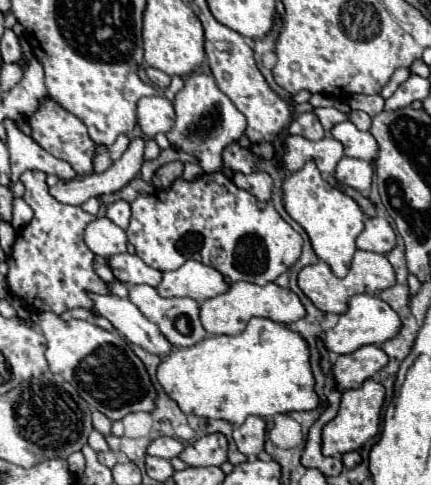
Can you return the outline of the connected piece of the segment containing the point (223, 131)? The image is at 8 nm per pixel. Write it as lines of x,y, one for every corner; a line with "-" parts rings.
190,74
184,78
184,88
174,98
176,120
174,128
166,132
170,144
182,152
192,154
204,172
222,170
224,174
232,174
222,168
222,150
236,142
248,128
246,116
230,102
230,98
216,86
216,80
210,74

